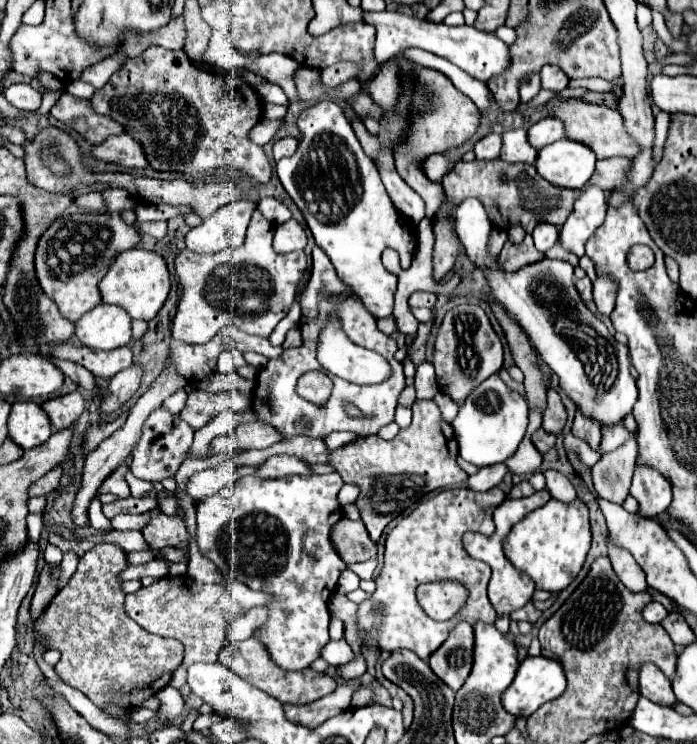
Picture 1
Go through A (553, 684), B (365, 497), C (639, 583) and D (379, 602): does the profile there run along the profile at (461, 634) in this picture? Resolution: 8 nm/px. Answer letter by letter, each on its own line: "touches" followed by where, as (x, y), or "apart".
A: apart
B: apart
C: apart
D: touches (448, 634)

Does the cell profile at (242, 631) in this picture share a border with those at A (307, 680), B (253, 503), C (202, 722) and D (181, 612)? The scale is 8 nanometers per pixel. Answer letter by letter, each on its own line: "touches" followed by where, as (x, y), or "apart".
A: touches (241, 639)
B: touches (265, 619)
C: apart
D: touches (228, 628)

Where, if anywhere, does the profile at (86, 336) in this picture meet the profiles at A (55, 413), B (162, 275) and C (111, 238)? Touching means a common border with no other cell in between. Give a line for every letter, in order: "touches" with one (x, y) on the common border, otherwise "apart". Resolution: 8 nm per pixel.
A: apart
B: touches (120, 306)
C: touches (87, 311)

